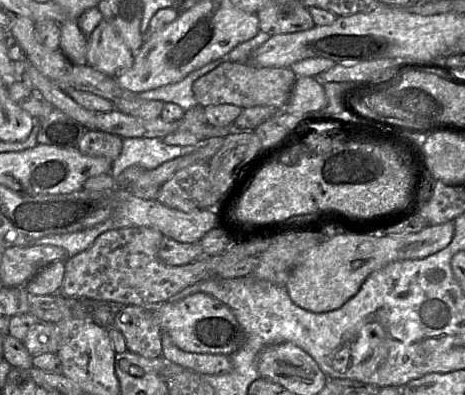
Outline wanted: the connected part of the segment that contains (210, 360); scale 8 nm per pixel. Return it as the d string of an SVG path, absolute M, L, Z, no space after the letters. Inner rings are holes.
M162 333L162 357L201 375L222 374L230 372L232 369L232 363L229 355L186 352L176 346L172 342L171 338L165 333Z

